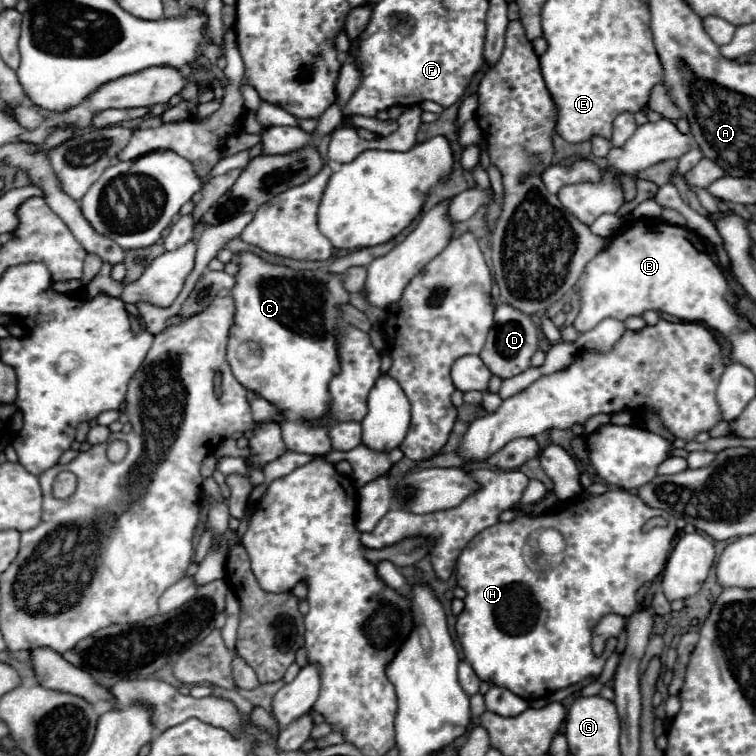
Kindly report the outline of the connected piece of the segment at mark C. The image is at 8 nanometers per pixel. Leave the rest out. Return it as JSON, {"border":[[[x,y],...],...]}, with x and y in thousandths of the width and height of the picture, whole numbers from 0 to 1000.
{"border":[[[317,335],[315,345],[317,358],[307,382],[312,419],[302,448],[307,493],[325,515],[360,530],[378,549],[370,562],[381,597],[429,602],[437,597],[434,567],[402,557],[434,554],[434,507],[450,488],[439,438],[450,422],[447,403],[460,401],[460,388],[444,364],[407,358],[405,393],[405,361],[349,348],[333,335]]]}

